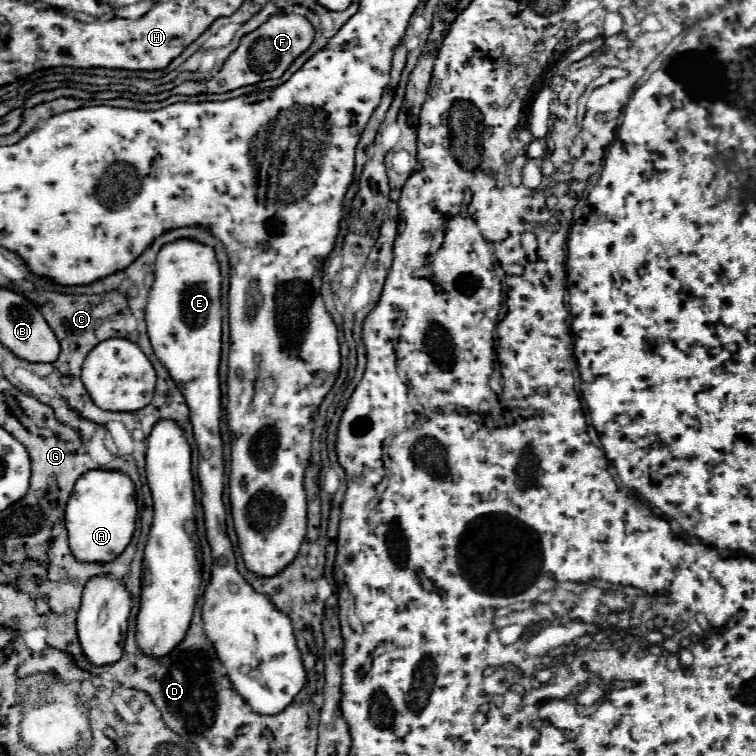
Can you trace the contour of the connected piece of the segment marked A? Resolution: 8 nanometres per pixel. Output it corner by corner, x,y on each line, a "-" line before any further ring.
104,469
84,473
76,481
66,507
66,529
72,555
82,563
114,561
132,539
136,529
136,515
138,507
134,499
134,485
128,475

